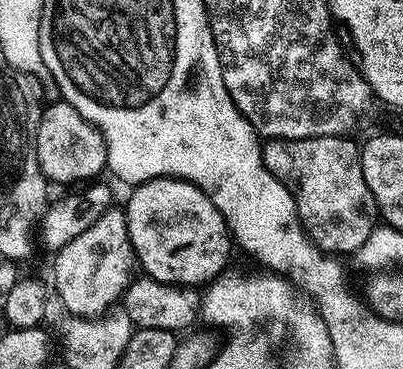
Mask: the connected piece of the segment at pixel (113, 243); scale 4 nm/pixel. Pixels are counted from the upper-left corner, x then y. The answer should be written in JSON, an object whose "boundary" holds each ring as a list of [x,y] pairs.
{"boundary":[[[113,208],[108,210],[90,226],[82,236],[74,236],[70,244],[63,246],[61,250],[55,251],[56,263],[52,266],[52,278],[56,281],[56,294],[60,302],[69,311],[69,315],[78,318],[97,319],[104,316],[113,309],[112,306],[123,299],[128,291],[128,285],[134,277],[134,267],[137,265],[136,255],[132,253],[130,244],[130,232],[128,231],[128,215],[123,209]]]}

